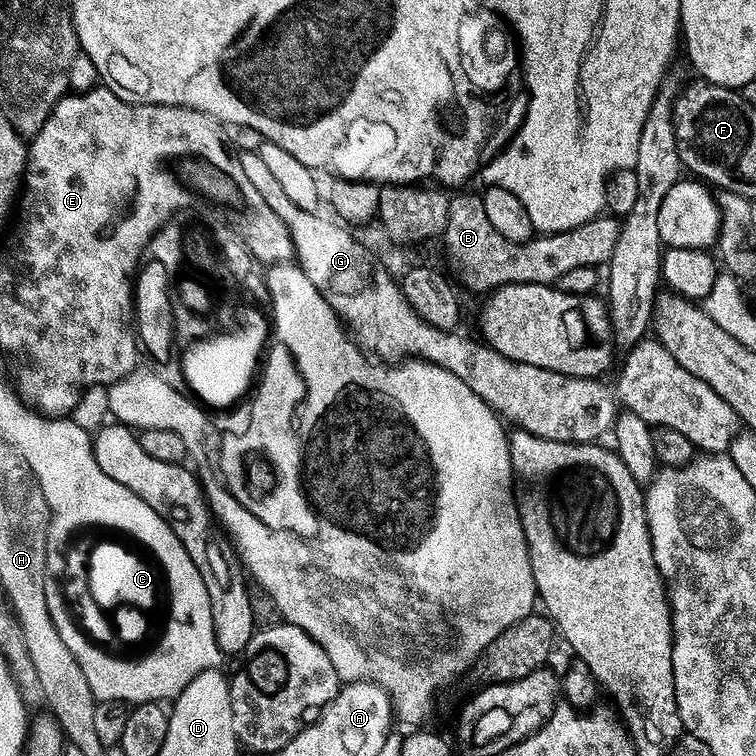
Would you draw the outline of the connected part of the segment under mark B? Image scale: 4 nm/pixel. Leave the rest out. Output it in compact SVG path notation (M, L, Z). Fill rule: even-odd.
M453 195L449 199L449 216L446 218L446 226L442 230L442 237L444 236L444 252L448 255L448 260L452 263L451 275L461 280L466 287L472 292L484 292L483 294L491 293L493 290L506 286L507 284L551 284L555 285L556 280L560 280L563 276L568 276L571 272L576 272L579 268L588 268L591 264L600 264L600 266L607 265L608 260L614 254L614 246L618 242L618 234L620 233L621 221L616 216L611 214L601 214L596 217L595 220L588 220L582 226L578 226L569 232L554 232L551 234L540 234L531 240L527 240L525 244L518 244L516 242L510 242L506 238L502 238L502 234L498 234L498 230L494 230L494 226L490 226L490 222L486 218L486 206L483 199L479 195L476 196L456 196Z

